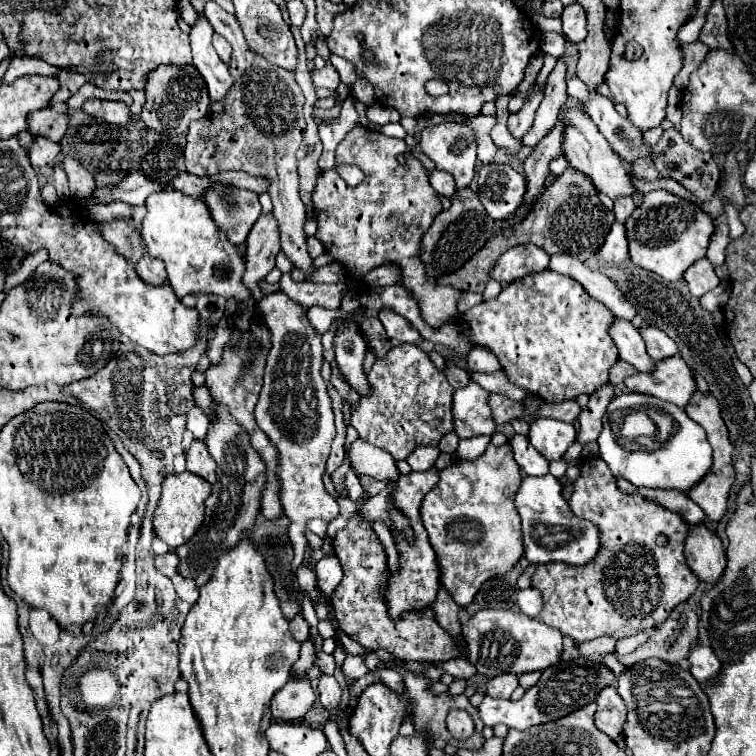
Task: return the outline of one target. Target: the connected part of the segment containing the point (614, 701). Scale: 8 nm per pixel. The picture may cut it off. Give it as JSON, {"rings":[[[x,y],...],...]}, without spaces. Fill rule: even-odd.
{"rings":[[[604,687],[596,697],[598,711],[596,711],[596,727],[612,737],[616,743],[622,743],[622,725],[626,721],[626,705],[618,695],[616,687]]]}

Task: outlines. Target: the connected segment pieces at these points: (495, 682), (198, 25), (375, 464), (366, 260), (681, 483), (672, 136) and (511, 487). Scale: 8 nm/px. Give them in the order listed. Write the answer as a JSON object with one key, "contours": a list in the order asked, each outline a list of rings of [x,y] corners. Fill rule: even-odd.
{"contours":[[[[508,673],[490,679],[486,685],[488,695],[496,697],[496,699],[510,699],[510,695],[516,687],[518,687],[518,675],[508,675]]],[[[198,13],[196,23],[190,27],[190,47],[194,55],[192,63],[206,79],[210,99],[218,101],[228,93],[232,85],[232,75],[228,73],[228,65],[218,59],[212,47],[212,35],[214,35],[212,25],[202,13]]],[[[356,439],[348,447],[346,455],[348,455],[348,461],[350,461],[350,469],[358,477],[368,475],[368,477],[374,477],[378,481],[386,481],[390,485],[396,483],[396,479],[400,477],[396,461],[392,459],[392,455],[388,455],[382,449],[372,447],[370,443],[364,443],[362,439]]],[[[358,123],[338,143],[336,163],[358,165],[364,173],[364,181],[356,187],[348,187],[338,173],[320,173],[312,201],[318,219],[316,237],[324,243],[326,251],[336,255],[338,261],[350,265],[358,275],[366,275],[382,263],[400,263],[402,281],[412,287],[428,325],[440,327],[450,317],[458,317],[456,301],[460,291],[444,287],[444,293],[440,293],[440,287],[426,281],[424,267],[418,259],[420,239],[432,225],[434,217],[442,211],[442,203],[430,185],[428,171],[414,157],[410,147],[402,139],[386,137]],[[400,155],[406,157],[406,167],[398,163]]],[[[622,393],[608,405],[608,411],[604,415],[602,433],[600,433],[600,439],[598,439],[598,447],[600,447],[600,457],[606,461],[612,475],[616,479],[630,481],[638,489],[640,487],[654,487],[654,489],[688,491],[688,487],[692,487],[698,479],[702,479],[708,473],[710,465],[712,465],[712,447],[710,447],[710,443],[706,439],[704,429],[696,421],[692,421],[682,407],[676,407],[674,403],[660,401],[656,397],[642,395],[642,393]],[[642,405],[654,405],[654,407],[666,411],[678,423],[678,431],[668,440],[664,447],[660,447],[656,451],[644,451],[644,449],[632,451],[630,447],[622,445],[620,435],[614,435],[612,415],[616,411],[624,411],[624,409],[640,409]]],[[[676,127],[666,129],[662,139],[654,145],[652,155],[646,159],[640,159],[640,163],[632,165],[632,177],[634,179],[644,179],[644,181],[654,181],[660,177],[674,179],[682,187],[686,187],[692,195],[700,199],[700,203],[708,203],[714,193],[718,191],[718,181],[720,181],[720,169],[716,159],[710,153],[700,153],[696,151],[688,141],[682,139],[680,131]]],[[[490,443],[478,459],[472,459],[472,461],[458,459],[458,461],[454,461],[454,465],[442,469],[436,489],[432,489],[422,501],[420,515],[422,515],[424,527],[428,531],[432,549],[438,555],[438,565],[442,571],[440,581],[450,591],[452,599],[460,607],[470,605],[476,591],[480,589],[480,585],[486,579],[510,571],[524,553],[520,517],[514,507],[514,495],[516,495],[520,481],[522,481],[520,467],[512,459],[510,445],[506,443],[502,447],[496,447]]]]}

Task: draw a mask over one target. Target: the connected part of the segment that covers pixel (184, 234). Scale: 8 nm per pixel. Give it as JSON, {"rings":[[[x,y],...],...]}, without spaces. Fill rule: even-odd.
{"rings":[[[160,191],[160,193],[152,193],[146,199],[146,209],[148,209],[148,213],[140,225],[142,239],[146,243],[148,253],[164,261],[166,271],[168,271],[168,283],[172,285],[174,293],[180,299],[188,293],[212,293],[212,295],[220,295],[224,299],[234,297],[236,303],[252,299],[252,293],[242,283],[244,255],[238,251],[236,245],[230,243],[230,239],[224,235],[224,231],[220,231],[220,227],[216,227],[210,211],[208,211],[208,207],[204,207],[202,199],[188,197],[180,191]]]}

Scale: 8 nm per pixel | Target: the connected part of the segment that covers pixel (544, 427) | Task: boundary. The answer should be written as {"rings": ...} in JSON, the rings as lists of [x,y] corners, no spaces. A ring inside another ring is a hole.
{"rings":[[[538,417],[530,425],[530,443],[548,459],[560,459],[564,451],[574,443],[576,429],[572,423],[564,423],[552,417]]]}

